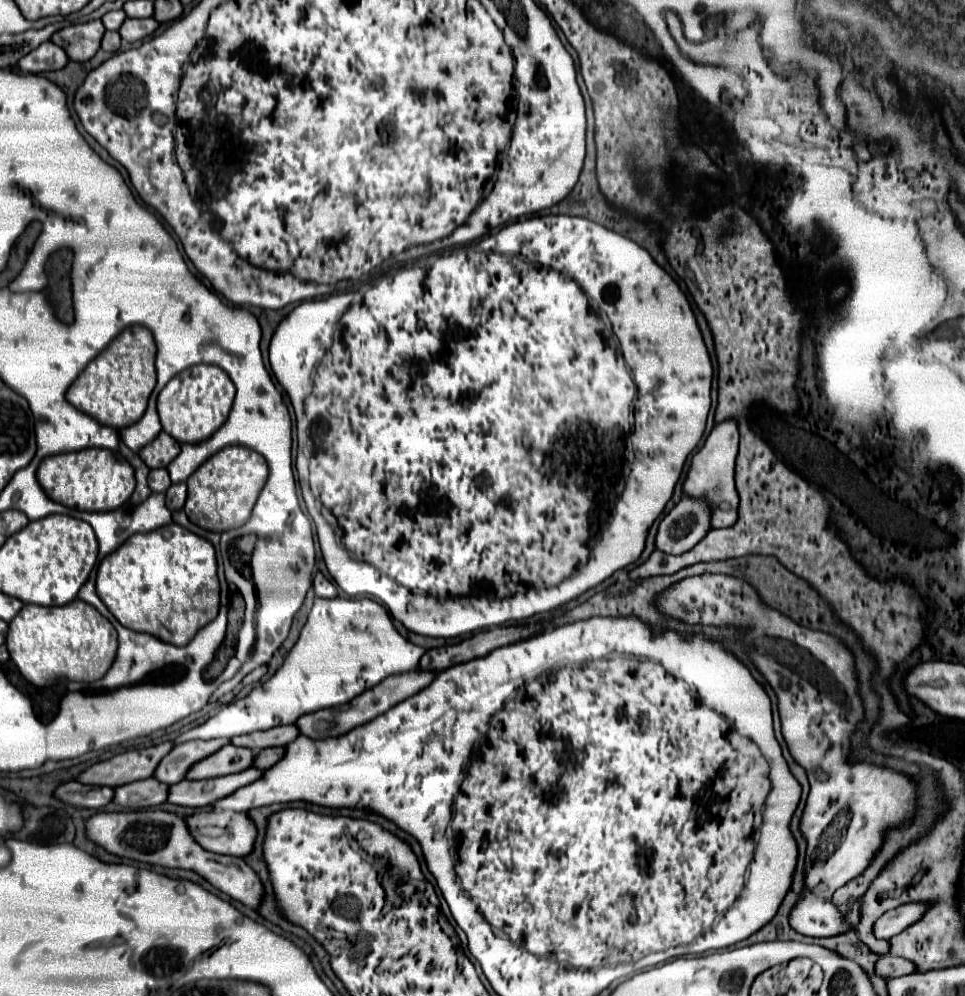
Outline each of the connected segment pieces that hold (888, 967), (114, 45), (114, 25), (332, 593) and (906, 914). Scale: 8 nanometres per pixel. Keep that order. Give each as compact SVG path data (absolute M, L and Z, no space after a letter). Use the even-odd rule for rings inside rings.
M885 954L883 960L879 960L879 964L877 964L877 974L885 976L885 978L897 978L901 974L911 974L915 970L917 970L915 964L911 964L909 960L903 960L903 958L895 958L891 954Z
M105 32L101 48L105 52L117 52L121 48L121 36L119 36L119 32Z
M113 10L113 12L107 12L103 16L103 24L107 30L119 30L125 18L127 18L127 14L123 10Z
M317 572L315 580L313 580L313 586L315 586L315 592L317 592L319 598L337 598L339 596L337 588L321 572Z
M909 902L909 904L903 904L903 906L897 906L893 910L889 910L887 914L883 914L875 926L873 926L873 932L877 938L893 938L897 936L899 932L903 932L905 928L909 928L911 924L915 924L917 920L923 918L923 914L927 912L927 902L925 904L917 904L917 902Z

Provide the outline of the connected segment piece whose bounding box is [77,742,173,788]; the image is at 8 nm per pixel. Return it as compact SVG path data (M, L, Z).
M163 742L159 746L151 748L139 748L131 752L123 752L113 756L111 760L97 762L91 768L87 768L77 780L83 784L93 786L123 786L135 780L143 780L153 776L157 764L167 756L173 748L173 742Z

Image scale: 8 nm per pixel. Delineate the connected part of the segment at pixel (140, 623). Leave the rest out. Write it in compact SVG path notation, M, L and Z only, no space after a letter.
M171 522L147 534L135 534L97 568L97 594L109 612L127 628L147 632L167 644L185 646L199 628L209 624L219 610L219 580L215 548L209 540Z

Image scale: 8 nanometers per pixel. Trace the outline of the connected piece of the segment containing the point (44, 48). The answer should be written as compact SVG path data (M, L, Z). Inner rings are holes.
M43 42L35 52L29 52L19 60L19 70L31 72L31 74L41 74L41 72L51 72L51 70L61 70L69 62L65 50L53 42Z

